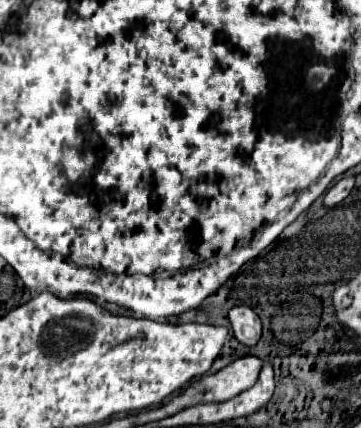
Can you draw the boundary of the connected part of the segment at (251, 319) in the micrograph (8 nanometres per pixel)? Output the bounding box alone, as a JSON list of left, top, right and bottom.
[228,306,262,346]

